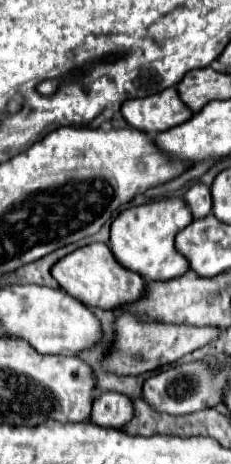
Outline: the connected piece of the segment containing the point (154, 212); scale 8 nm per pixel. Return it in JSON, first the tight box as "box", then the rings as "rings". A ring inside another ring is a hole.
{"box":[111,197,193,281],"rings":[[[167,197],[123,211],[111,225],[111,251],[115,259],[141,273],[147,281],[167,281],[189,271],[189,261],[175,249],[175,235],[193,221],[191,209],[183,197]]]}

